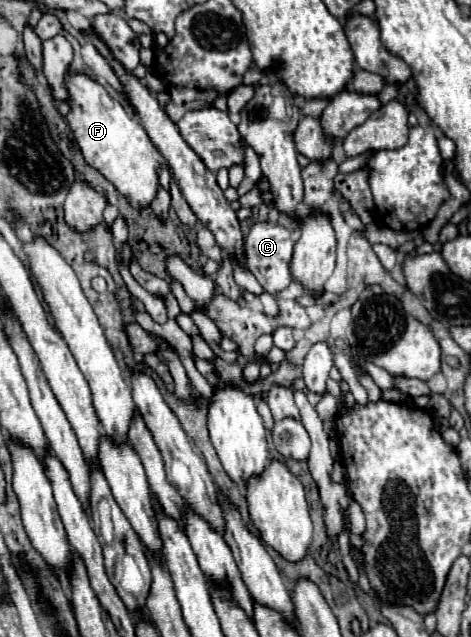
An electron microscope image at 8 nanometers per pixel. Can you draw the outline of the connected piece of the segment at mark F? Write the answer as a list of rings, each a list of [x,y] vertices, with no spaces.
[[[66,73],[64,77],[64,85],[68,89],[68,107],[70,111],[66,113],[66,121],[74,133],[74,139],[86,159],[86,163],[90,163],[92,167],[96,167],[110,183],[116,185],[116,189],[138,209],[150,205],[150,201],[156,195],[156,189],[160,185],[158,181],[158,159],[152,153],[152,141],[148,139],[148,133],[144,131],[144,127],[130,119],[124,111],[124,107],[112,99],[108,95],[108,91],[96,83],[92,77],[88,77],[86,73]]]

